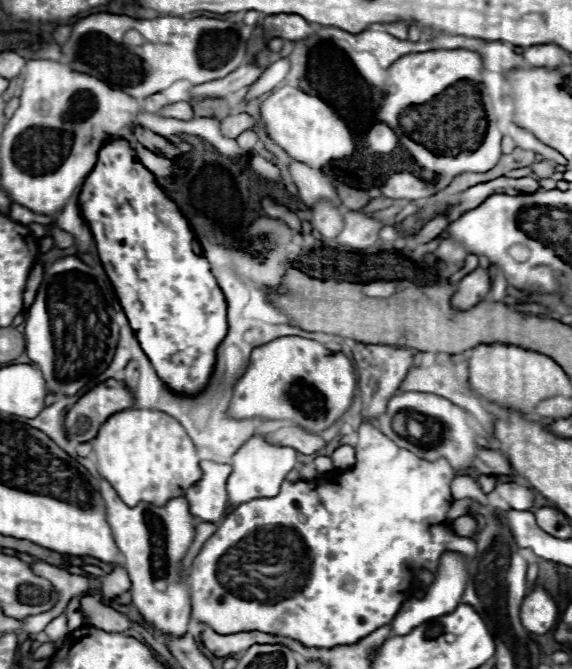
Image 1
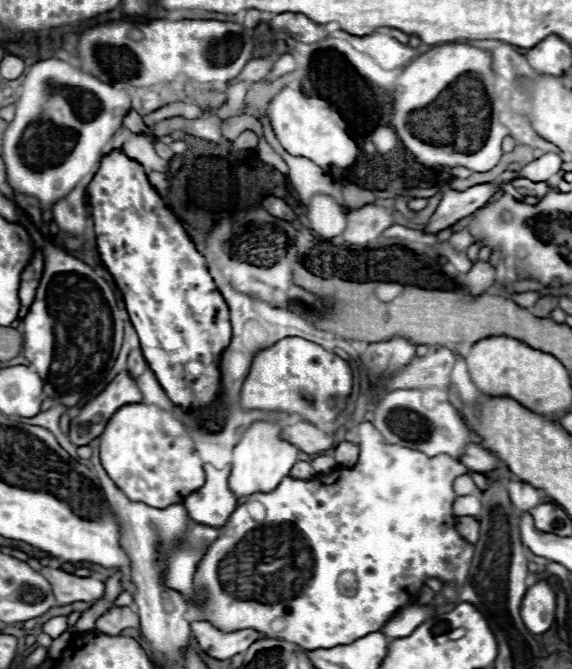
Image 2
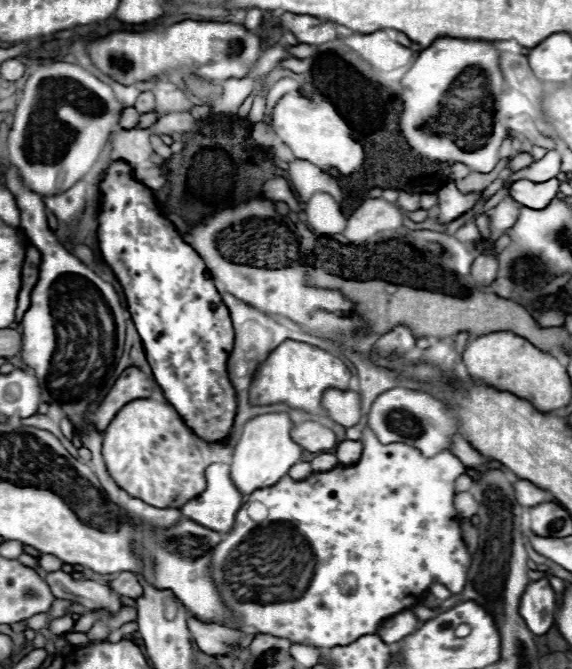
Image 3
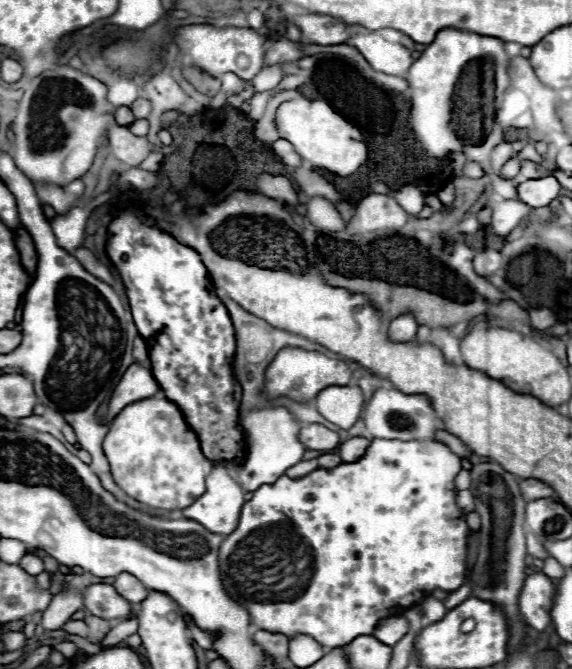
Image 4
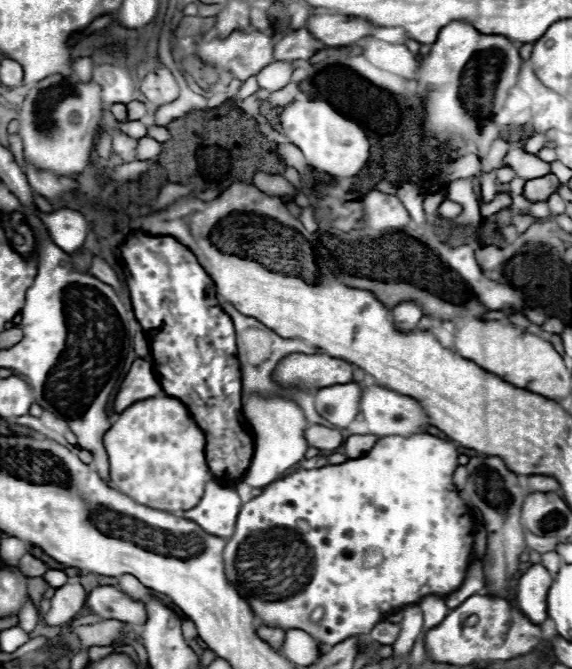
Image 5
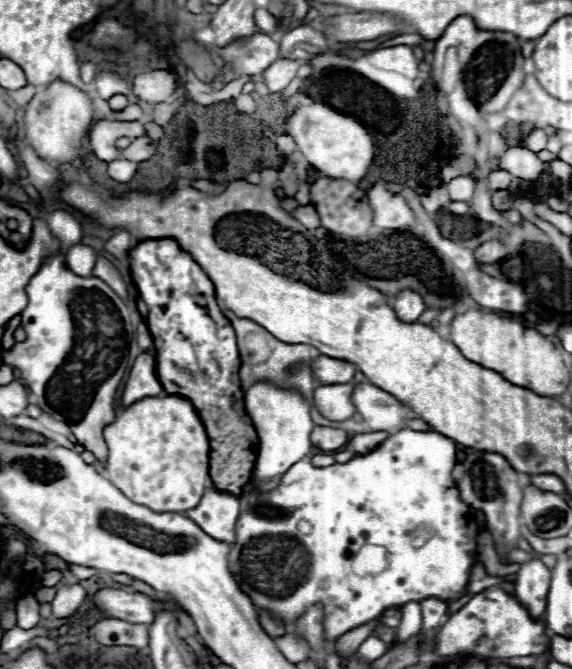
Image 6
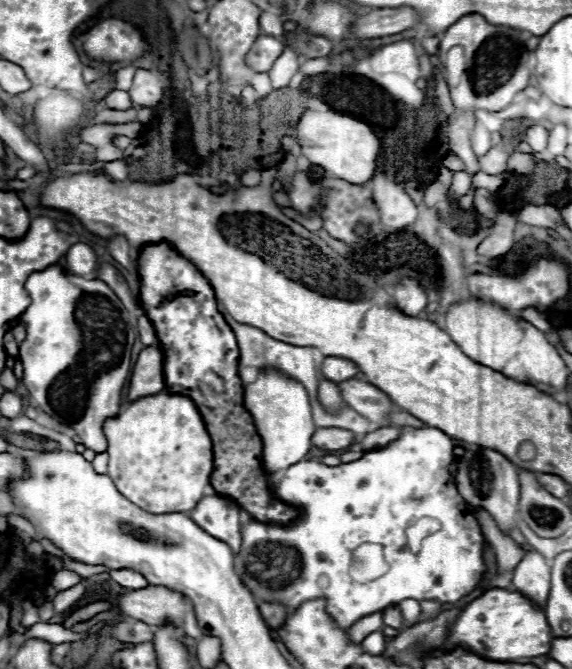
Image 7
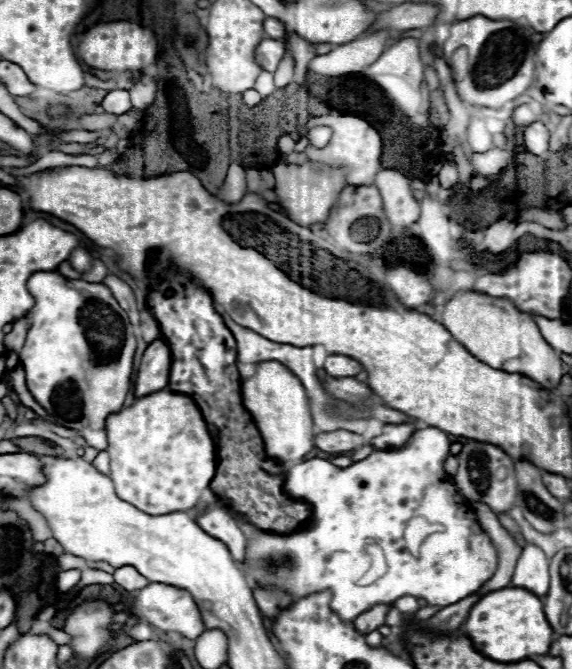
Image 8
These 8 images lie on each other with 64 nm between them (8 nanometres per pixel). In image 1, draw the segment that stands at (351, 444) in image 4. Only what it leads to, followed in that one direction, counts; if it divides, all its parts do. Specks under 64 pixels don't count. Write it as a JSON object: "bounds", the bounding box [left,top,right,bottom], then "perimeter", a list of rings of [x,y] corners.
{"bounds":[332,446,356,472],"perimeter":[[[340,446],[340,448],[336,448],[336,452],[332,454],[332,460],[334,460],[334,468],[336,468],[336,470],[346,472],[346,470],[350,470],[350,468],[354,466],[354,462],[356,462],[356,450],[354,450],[352,446]]]}

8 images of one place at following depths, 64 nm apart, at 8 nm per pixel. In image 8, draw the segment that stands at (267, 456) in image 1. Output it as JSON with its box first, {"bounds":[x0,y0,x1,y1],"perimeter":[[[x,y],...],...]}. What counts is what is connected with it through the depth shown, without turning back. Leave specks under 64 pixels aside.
{"bounds":[242,360,314,464],"perimeter":[[[274,360],[256,364],[256,374],[242,380],[242,400],[264,438],[270,458],[288,464],[290,460],[304,458],[314,448],[314,442],[310,440],[312,416],[304,386],[284,364],[278,364]]]}

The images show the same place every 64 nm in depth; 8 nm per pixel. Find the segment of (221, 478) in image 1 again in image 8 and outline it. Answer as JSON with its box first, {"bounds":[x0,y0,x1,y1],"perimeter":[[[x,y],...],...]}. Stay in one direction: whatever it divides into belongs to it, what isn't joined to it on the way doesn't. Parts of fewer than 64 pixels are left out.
{"bounds":[196,506,246,562],"perimeter":[[[210,506],[204,514],[200,514],[196,518],[196,522],[200,524],[200,528],[210,534],[212,538],[220,540],[226,544],[226,548],[230,550],[234,562],[244,562],[244,554],[246,554],[246,536],[242,534],[242,530],[236,524],[234,512],[230,512],[224,506]]]}

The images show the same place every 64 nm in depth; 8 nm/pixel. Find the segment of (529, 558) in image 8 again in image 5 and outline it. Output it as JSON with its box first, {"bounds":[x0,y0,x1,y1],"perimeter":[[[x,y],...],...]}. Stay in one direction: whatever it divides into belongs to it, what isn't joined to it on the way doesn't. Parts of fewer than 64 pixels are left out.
{"bounds":[516,564,552,624],"perimeter":[[[532,564],[526,568],[516,586],[516,606],[534,624],[546,620],[546,596],[552,584],[550,572],[542,564]]]}

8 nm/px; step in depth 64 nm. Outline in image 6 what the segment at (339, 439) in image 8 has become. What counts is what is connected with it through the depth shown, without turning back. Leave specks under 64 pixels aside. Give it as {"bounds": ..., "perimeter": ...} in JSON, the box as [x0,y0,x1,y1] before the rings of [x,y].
{"bounds":[310,426,350,450],"perimeter":[[[316,426],[310,434],[310,440],[314,446],[322,450],[338,450],[344,444],[348,444],[350,436],[344,430],[338,428],[326,428],[326,426]]]}

